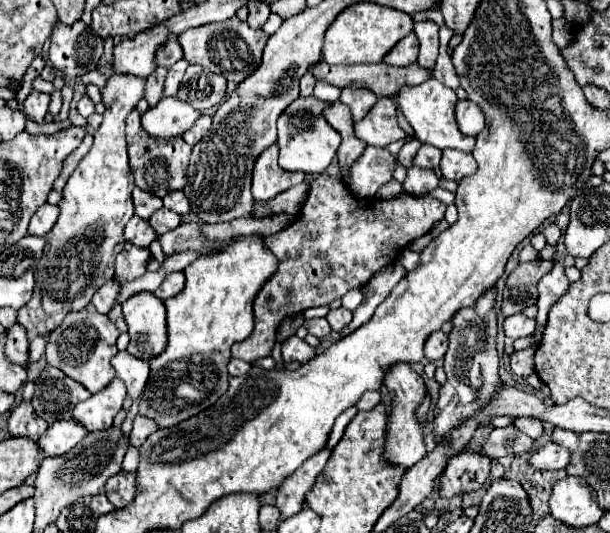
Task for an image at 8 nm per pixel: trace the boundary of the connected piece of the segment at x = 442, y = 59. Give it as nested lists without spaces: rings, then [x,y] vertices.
[[[446,25],[440,27],[440,55],[438,55],[438,61],[436,61],[436,67],[434,67],[432,75],[430,75],[430,79],[446,83],[450,89],[458,89],[460,81],[458,81],[458,75],[456,75],[456,71],[452,67],[450,55],[448,55],[448,41],[450,41],[452,35],[454,35],[452,29],[448,29]]]

